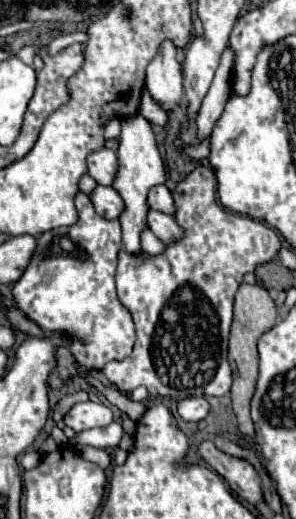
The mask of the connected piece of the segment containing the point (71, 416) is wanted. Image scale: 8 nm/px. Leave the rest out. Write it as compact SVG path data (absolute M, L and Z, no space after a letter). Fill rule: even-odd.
M79 402L75 404L65 416L63 416L65 426L73 428L75 432L83 432L87 428L103 428L113 422L111 410L101 404L101 402Z

